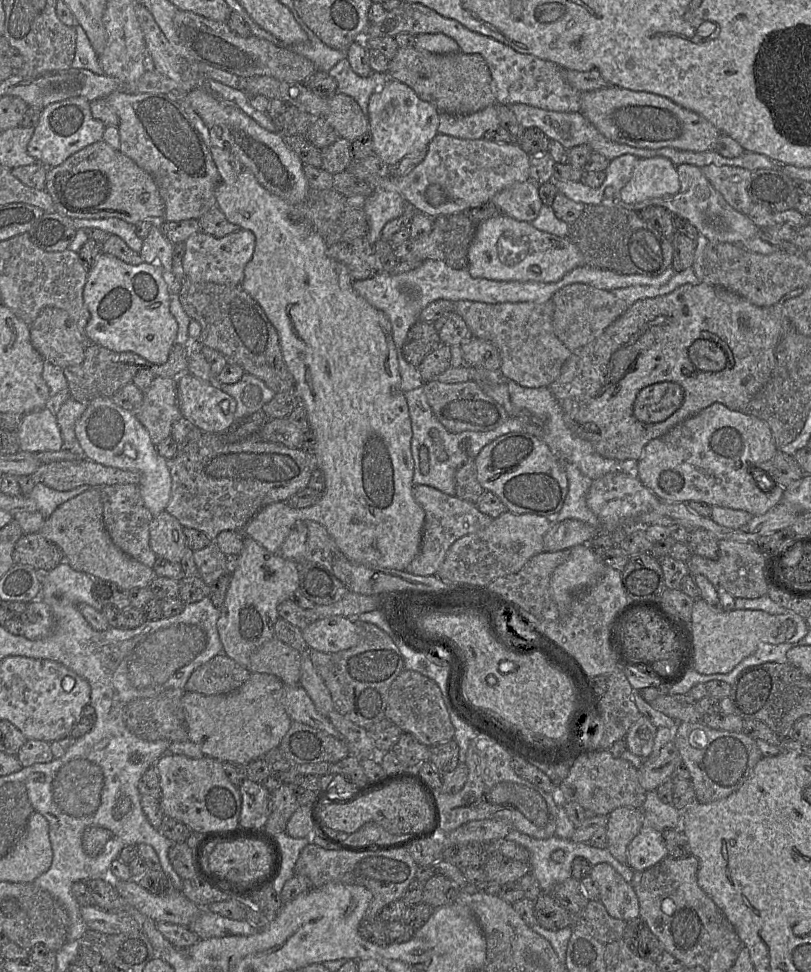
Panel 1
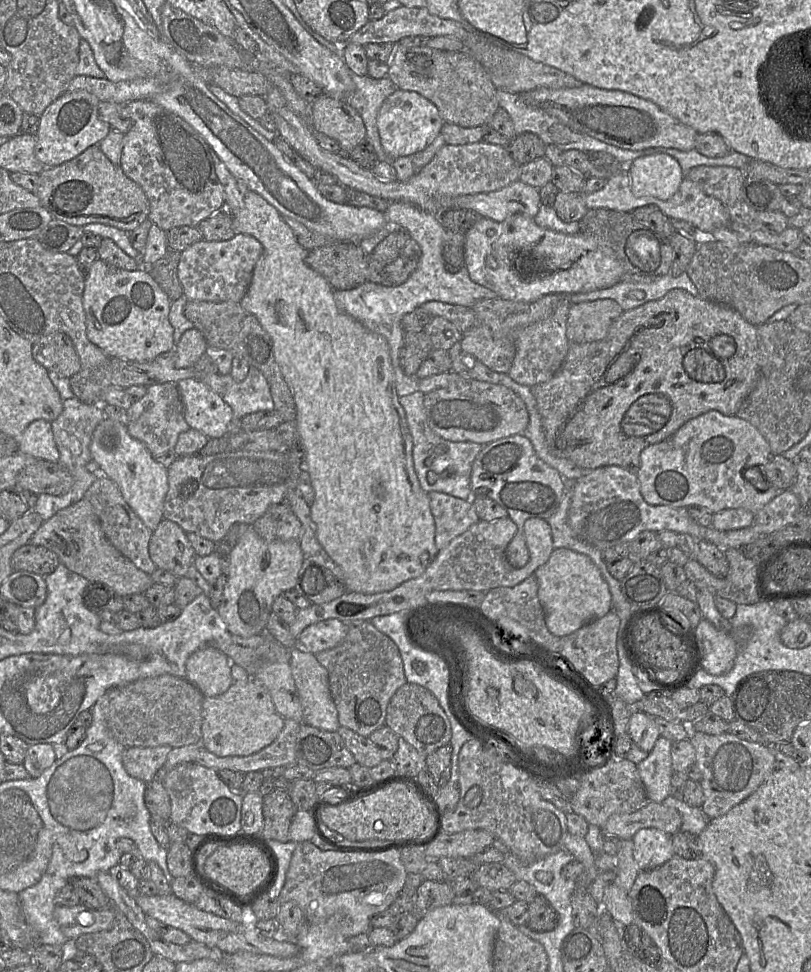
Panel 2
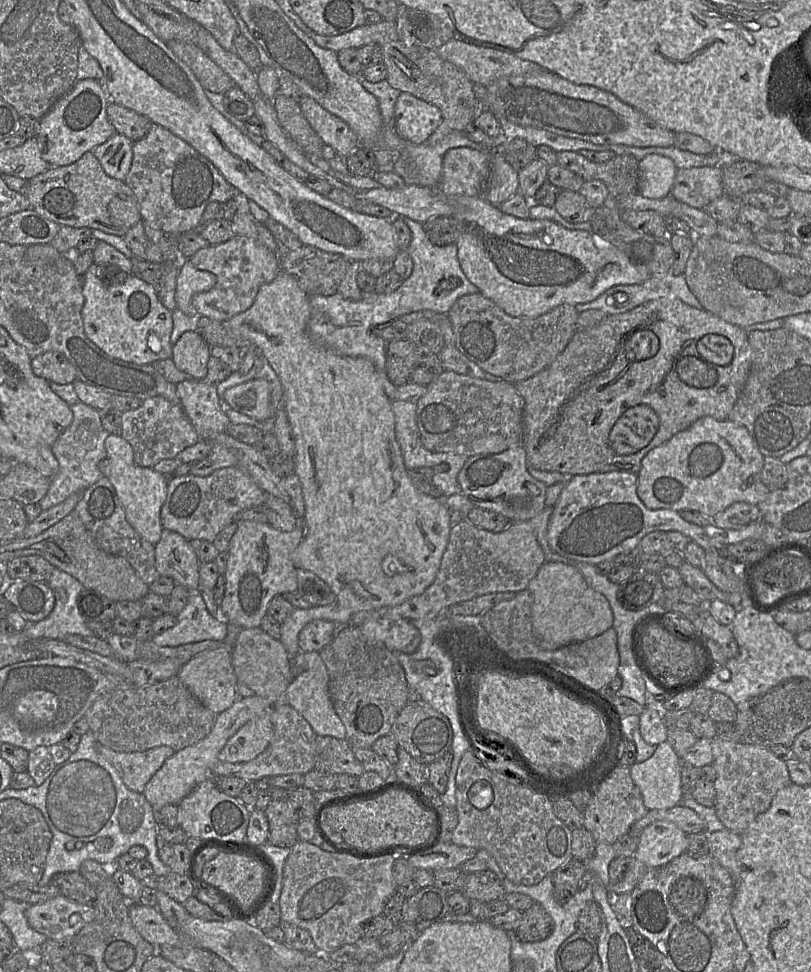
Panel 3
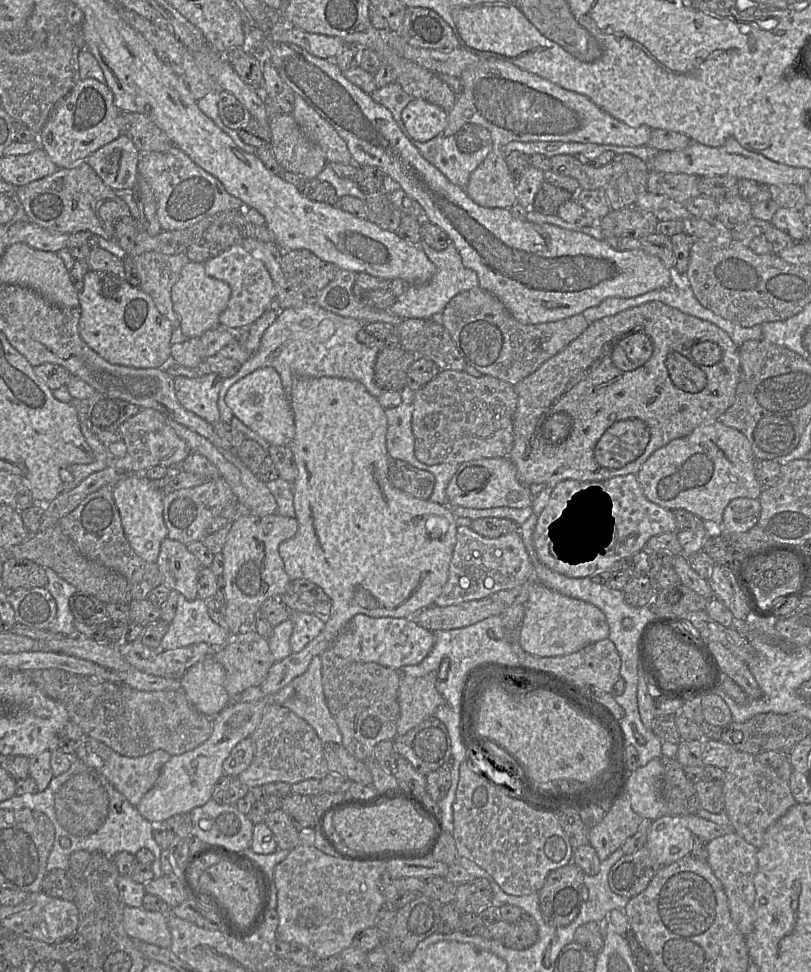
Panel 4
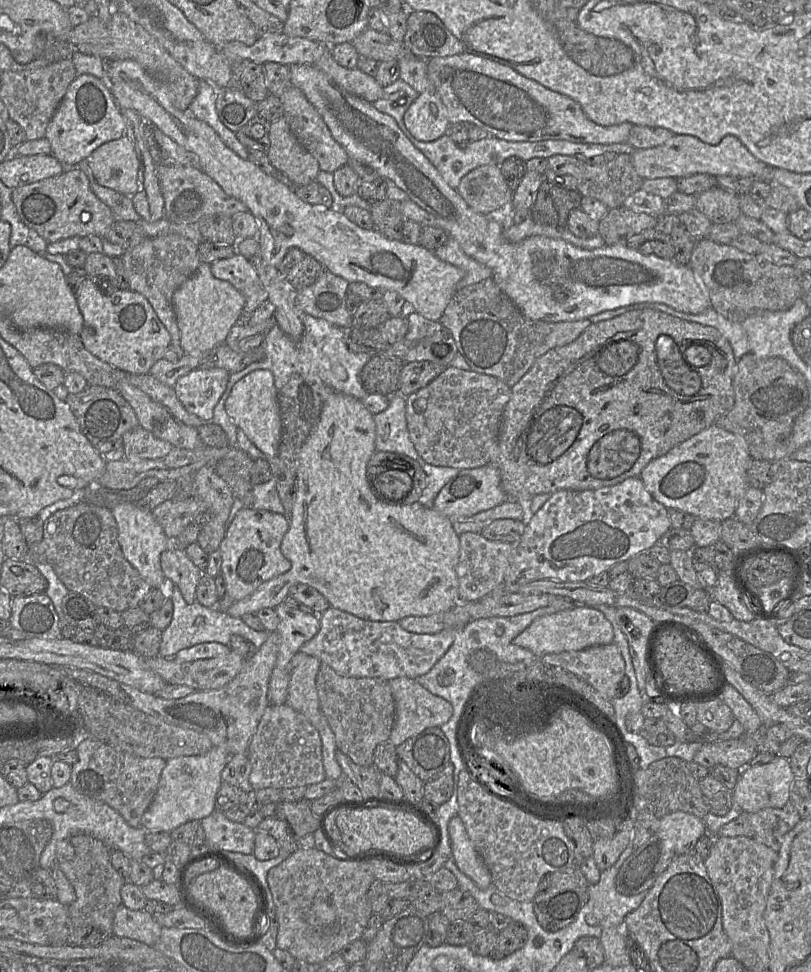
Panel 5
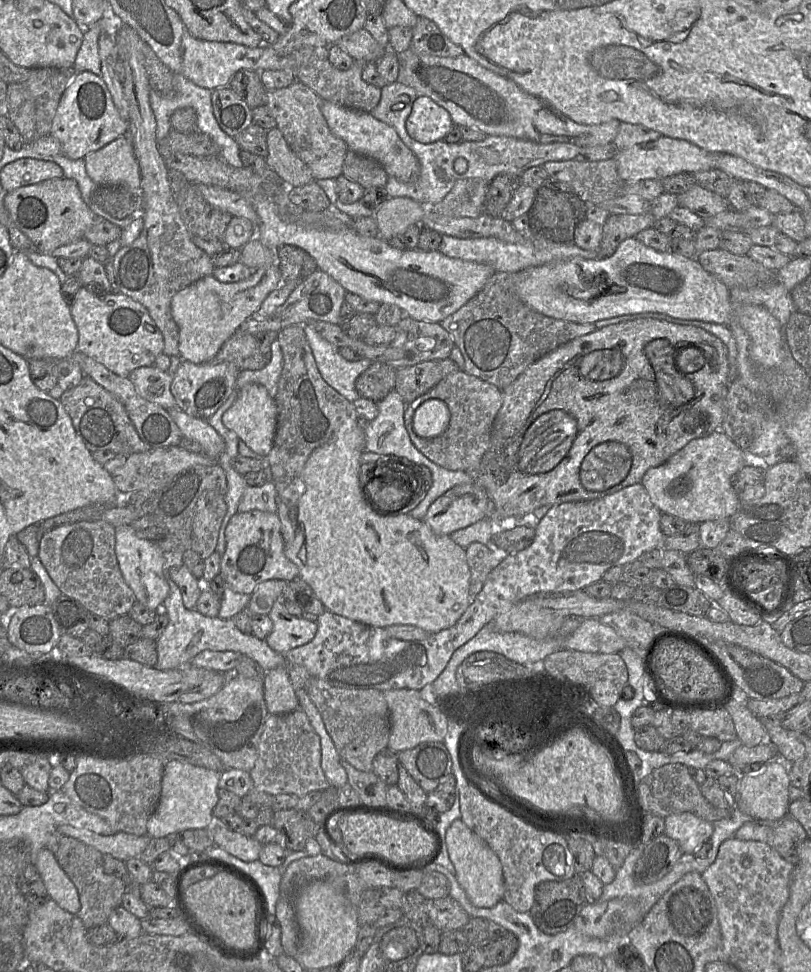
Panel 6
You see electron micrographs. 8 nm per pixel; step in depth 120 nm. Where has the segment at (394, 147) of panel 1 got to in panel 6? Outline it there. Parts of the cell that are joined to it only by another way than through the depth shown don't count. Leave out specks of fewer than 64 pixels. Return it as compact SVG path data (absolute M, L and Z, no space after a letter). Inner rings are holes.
M418 96L406 120L411 138L422 144L444 140L454 123L449 112L428 96Z

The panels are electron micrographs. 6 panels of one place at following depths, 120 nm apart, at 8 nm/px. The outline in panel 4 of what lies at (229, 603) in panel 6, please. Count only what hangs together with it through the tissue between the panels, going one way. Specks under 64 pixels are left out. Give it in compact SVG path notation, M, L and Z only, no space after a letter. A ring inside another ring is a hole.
M179 593L176 614L155 651L160 653L200 642L223 648L228 641L228 629L210 618L205 600L197 597L189 601Z

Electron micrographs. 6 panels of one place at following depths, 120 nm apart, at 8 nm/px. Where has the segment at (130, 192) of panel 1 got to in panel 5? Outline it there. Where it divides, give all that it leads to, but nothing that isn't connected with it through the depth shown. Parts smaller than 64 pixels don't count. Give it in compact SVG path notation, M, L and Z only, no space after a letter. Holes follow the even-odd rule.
M80 169L64 170L57 176L17 187L12 190L12 201L21 221L35 230L48 244L71 237L81 238L88 235L103 237L115 222L111 209L94 194L87 175Z

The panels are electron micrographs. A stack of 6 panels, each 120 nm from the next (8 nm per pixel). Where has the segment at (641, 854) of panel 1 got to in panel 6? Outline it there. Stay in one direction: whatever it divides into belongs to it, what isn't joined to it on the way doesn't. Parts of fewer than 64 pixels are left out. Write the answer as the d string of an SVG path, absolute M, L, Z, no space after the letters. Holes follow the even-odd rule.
M690 812L665 817L664 834L679 844L683 854L693 854L711 838L713 831L712 822Z

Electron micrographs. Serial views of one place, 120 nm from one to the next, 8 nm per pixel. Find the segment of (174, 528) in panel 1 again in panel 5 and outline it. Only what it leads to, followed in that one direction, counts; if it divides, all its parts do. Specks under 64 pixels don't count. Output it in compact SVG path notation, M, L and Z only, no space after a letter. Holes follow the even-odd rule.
M177 547L163 551L160 561L165 578L180 590L187 604L193 604L201 570L188 558L185 550Z

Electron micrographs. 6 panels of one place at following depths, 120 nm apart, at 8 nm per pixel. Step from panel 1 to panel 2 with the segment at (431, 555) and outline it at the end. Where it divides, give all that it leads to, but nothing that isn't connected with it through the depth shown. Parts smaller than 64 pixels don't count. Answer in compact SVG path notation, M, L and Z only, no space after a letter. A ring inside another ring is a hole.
M437 491L429 492L428 496L435 521L435 545L438 551L480 521L472 501Z

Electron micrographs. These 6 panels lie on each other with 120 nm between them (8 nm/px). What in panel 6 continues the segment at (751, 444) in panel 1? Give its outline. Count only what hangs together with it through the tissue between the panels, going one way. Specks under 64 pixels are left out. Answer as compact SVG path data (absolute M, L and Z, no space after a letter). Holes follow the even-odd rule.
M721 430L690 441L660 466L647 470L641 483L653 504L664 514L688 523L730 519L739 508L733 481L748 462L747 452Z

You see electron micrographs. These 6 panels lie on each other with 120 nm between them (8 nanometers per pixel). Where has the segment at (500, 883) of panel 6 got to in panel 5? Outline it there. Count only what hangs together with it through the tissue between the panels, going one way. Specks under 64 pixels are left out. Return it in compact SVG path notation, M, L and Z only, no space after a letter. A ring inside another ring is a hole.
M458 815L450 819L448 832L451 857L459 870L480 889L487 889L492 884L491 873L470 841L464 824Z

